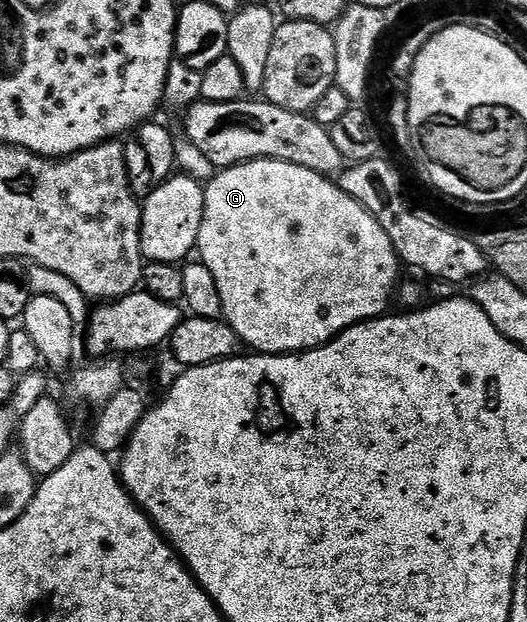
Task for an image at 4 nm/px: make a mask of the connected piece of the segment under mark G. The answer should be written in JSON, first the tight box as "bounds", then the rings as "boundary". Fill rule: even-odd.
{"bounds":[198,160,398,356],"boundary":[[[248,160],[244,164],[236,164],[232,168],[221,168],[215,173],[204,189],[204,217],[198,245],[198,256],[208,267],[218,284],[218,298],[222,298],[223,319],[234,330],[237,341],[241,345],[249,344],[256,354],[278,356],[290,352],[307,352],[309,348],[318,348],[329,340],[339,336],[350,326],[363,324],[365,320],[374,320],[377,316],[389,311],[388,303],[394,300],[394,289],[397,287],[396,268],[398,257],[390,242],[388,232],[378,226],[376,219],[370,215],[354,198],[350,198],[329,177],[320,176],[314,170],[306,170],[302,166],[294,166],[281,160]],[[316,240],[336,240],[336,252],[340,255],[340,269],[336,272],[336,296],[328,292],[328,264],[324,260],[316,260]]]}

